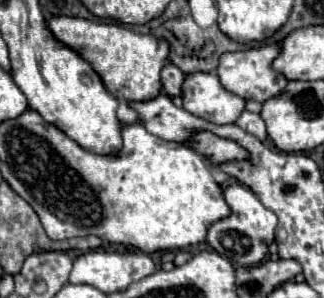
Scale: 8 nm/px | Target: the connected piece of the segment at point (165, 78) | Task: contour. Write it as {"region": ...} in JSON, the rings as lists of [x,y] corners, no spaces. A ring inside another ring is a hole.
{"region":[[[173,63],[165,65],[163,71],[161,71],[161,81],[163,81],[163,91],[169,97],[181,97],[181,87],[183,87],[183,81],[185,81],[185,73],[179,67],[175,67]]]}

